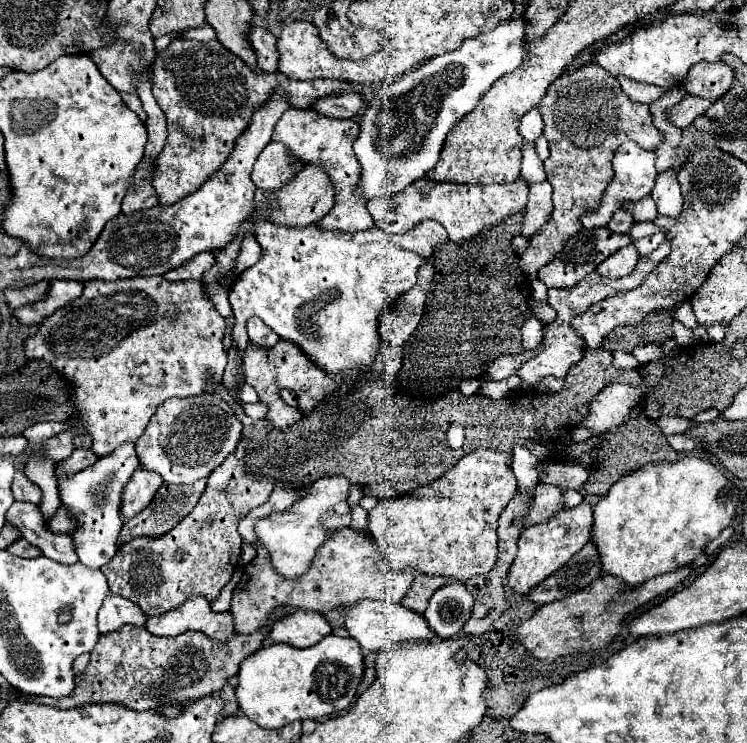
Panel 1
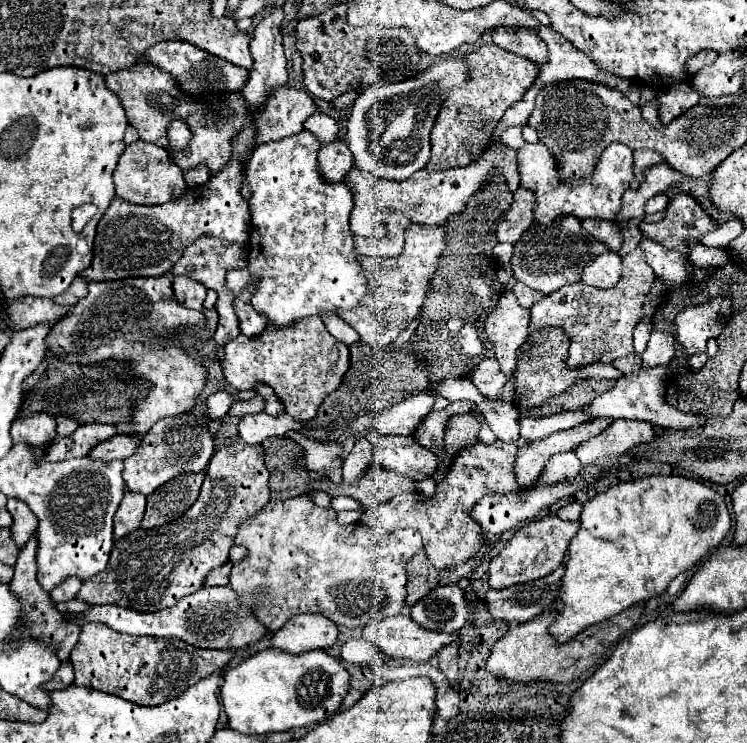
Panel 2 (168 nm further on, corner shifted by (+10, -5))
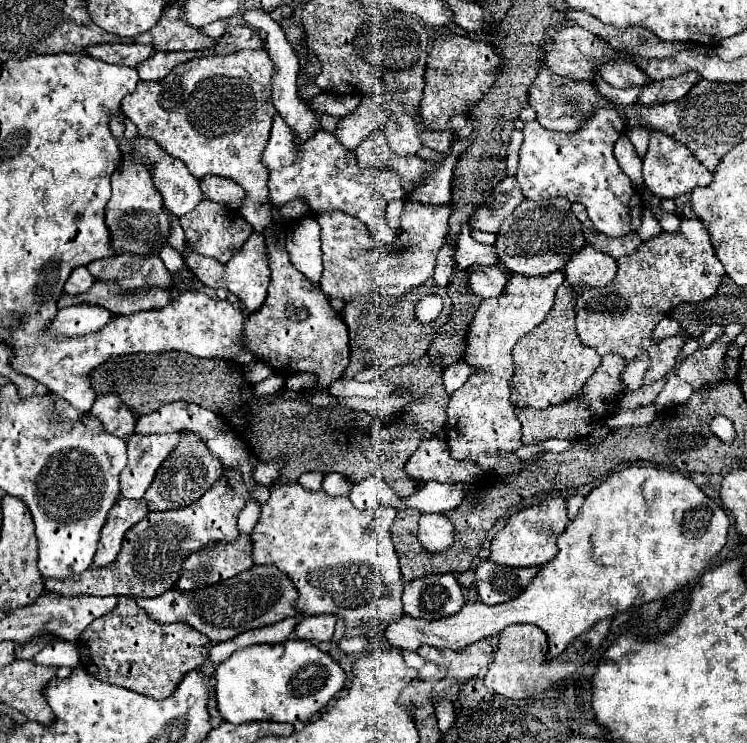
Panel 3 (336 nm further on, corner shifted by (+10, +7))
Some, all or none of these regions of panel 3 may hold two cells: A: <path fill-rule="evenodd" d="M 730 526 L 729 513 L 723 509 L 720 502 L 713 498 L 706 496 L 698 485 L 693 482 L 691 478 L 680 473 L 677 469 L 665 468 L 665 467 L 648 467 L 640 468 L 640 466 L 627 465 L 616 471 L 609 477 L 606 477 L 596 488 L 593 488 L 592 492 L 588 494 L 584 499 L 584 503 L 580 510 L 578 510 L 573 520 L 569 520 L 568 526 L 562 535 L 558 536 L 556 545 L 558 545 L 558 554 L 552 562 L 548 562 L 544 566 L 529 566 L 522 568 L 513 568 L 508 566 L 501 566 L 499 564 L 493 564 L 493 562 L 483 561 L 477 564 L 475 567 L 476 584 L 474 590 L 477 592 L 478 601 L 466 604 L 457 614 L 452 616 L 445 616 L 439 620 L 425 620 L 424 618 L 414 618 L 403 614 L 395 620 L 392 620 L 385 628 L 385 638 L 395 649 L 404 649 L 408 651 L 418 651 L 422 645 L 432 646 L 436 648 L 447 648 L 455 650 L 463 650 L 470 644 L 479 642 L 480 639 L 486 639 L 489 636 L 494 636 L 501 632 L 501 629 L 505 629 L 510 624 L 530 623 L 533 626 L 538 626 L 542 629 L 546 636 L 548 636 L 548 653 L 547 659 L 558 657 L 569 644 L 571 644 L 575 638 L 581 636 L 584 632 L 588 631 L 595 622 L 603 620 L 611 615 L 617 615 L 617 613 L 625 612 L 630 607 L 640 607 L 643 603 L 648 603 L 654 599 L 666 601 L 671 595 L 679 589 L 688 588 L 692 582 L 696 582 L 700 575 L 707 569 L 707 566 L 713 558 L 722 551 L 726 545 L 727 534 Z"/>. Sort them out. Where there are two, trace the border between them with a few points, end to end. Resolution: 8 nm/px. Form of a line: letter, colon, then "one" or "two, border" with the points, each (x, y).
A: two, border (540, 567), (533, 580), (514, 599), (494, 605), (478, 600)

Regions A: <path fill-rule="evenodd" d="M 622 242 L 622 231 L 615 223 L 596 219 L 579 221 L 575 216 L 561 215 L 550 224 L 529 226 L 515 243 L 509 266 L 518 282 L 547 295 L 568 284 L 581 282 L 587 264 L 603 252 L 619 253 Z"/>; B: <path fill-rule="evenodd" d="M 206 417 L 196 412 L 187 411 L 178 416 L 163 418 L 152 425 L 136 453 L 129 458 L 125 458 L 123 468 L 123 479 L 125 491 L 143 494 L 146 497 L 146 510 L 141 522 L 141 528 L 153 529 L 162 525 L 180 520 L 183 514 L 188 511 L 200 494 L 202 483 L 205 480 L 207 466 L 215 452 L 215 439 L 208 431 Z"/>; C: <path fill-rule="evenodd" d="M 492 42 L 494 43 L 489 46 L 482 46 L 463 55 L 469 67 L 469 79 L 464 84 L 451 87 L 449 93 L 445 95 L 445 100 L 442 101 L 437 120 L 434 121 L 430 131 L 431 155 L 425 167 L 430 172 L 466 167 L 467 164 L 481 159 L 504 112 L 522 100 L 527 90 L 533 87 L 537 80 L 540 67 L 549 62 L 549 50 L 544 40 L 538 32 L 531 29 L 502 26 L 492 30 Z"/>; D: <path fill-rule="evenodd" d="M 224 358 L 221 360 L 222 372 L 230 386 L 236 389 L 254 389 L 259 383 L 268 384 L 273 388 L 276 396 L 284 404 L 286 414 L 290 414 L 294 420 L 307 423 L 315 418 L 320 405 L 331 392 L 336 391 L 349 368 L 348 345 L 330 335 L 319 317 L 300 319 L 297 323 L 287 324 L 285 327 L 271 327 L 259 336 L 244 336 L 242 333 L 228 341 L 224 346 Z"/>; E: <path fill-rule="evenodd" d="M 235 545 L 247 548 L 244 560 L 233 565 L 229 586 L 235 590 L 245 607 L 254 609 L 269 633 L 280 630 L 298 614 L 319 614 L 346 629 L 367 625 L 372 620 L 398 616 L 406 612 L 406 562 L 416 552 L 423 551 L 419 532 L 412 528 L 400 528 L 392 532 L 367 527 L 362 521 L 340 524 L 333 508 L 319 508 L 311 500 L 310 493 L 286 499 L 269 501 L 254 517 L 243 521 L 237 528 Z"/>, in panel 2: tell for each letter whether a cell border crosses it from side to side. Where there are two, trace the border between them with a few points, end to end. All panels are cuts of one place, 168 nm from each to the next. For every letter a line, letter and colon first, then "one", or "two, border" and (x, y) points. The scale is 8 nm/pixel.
A: two, border (580, 221), (581, 226), (597, 238), (608, 250)
B: two, border (206, 469), (201, 471), (185, 471), (165, 481), (146, 497)
C: two, border (493, 44), (506, 51), (521, 55), (525, 59), (536, 63), (539, 67)
D: one
E: one

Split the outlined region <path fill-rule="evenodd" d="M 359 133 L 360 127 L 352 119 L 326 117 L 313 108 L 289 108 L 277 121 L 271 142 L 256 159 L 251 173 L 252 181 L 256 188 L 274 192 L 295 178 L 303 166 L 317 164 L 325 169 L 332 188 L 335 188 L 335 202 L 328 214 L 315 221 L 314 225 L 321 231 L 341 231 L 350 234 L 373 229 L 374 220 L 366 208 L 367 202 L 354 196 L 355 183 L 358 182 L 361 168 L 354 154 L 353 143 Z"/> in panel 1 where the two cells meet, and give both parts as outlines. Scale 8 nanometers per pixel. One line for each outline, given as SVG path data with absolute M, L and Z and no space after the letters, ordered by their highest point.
M289 108L274 127L271 141L285 144L290 155L301 163L301 166L317 164L318 167L325 169L332 188L335 188L335 202L331 210L314 223L321 231L353 234L375 228L374 220L366 208L367 202L354 196L355 183L358 182L361 168L354 154L353 143L359 133L360 127L352 119L326 117L313 108L299 110Z
M271 141L256 159L251 178L256 188L274 192L295 178L301 169L303 166L293 159L285 144Z

